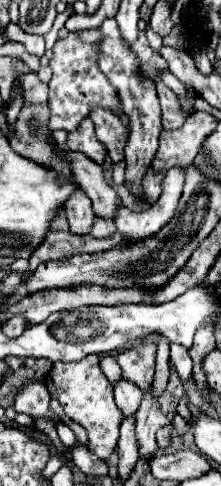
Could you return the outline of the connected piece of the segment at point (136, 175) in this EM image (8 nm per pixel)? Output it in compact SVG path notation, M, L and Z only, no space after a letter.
M106 18L102 22L100 30L100 42L98 42L98 66L100 72L112 82L116 92L120 94L122 108L126 116L130 118L130 138L126 144L126 182L130 184L130 192L134 196L142 194L142 178L156 154L158 148L158 136L162 130L160 124L160 106L158 106L158 96L156 96L156 86L150 80L138 78L138 62L136 56L124 42L120 40L120 32L116 26L114 18Z

